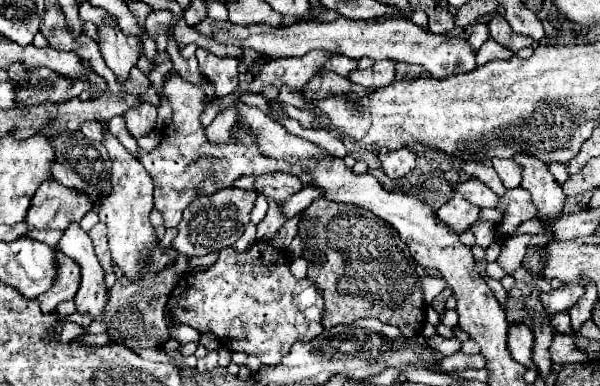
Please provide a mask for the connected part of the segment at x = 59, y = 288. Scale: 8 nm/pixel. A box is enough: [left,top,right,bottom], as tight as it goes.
[37,252,79,312]

